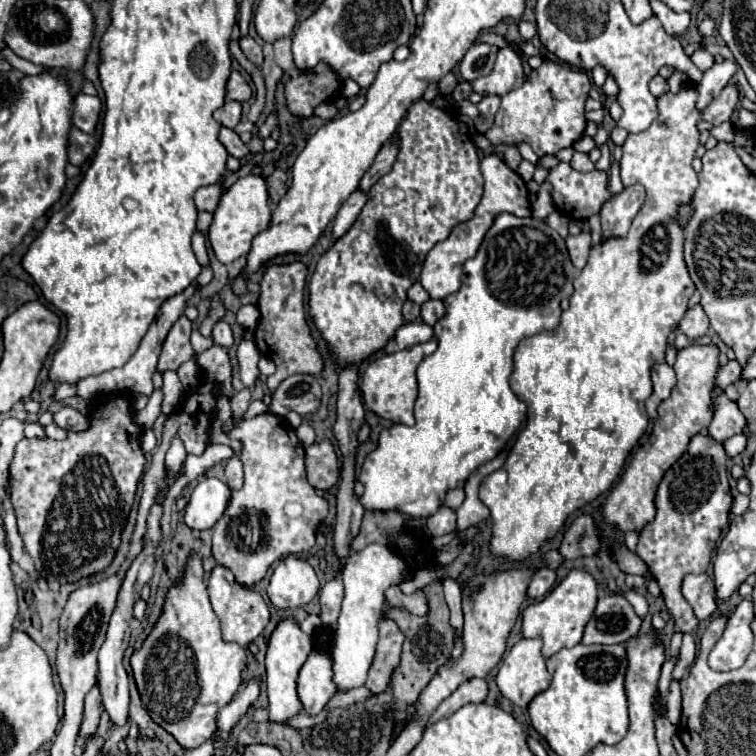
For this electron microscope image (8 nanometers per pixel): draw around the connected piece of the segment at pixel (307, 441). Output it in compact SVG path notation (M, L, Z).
M302 423L295 432L304 447L310 446L315 442L315 431L309 424Z

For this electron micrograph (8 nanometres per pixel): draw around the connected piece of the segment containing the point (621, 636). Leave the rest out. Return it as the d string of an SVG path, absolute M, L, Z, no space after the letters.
M603 593L585 627L581 643L625 643L631 637L637 637L639 629L641 619L635 615L631 603L623 595Z

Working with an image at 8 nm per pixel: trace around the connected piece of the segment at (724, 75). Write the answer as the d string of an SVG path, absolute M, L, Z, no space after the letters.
M723 61L723 63L715 63L709 71L703 73L703 79L697 83L697 109L703 111L721 91L723 87L729 83L729 79L735 75L737 65L733 61Z

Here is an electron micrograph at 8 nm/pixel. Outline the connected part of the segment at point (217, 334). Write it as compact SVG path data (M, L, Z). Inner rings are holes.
M217 321L213 327L213 341L221 347L231 347L233 345L233 333L231 327L225 321Z

